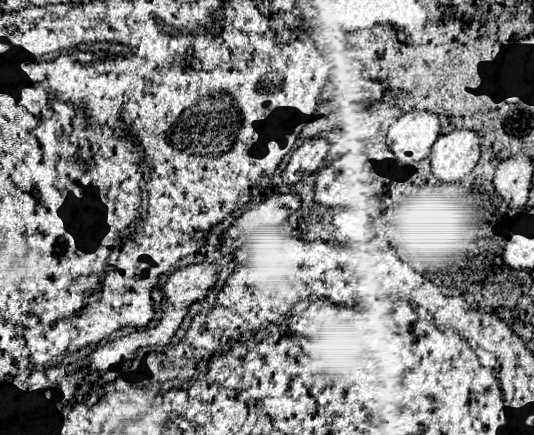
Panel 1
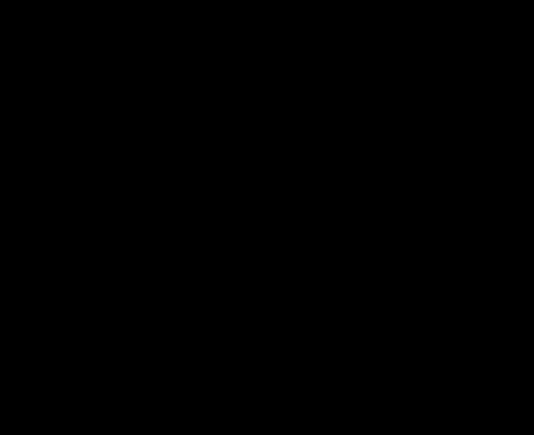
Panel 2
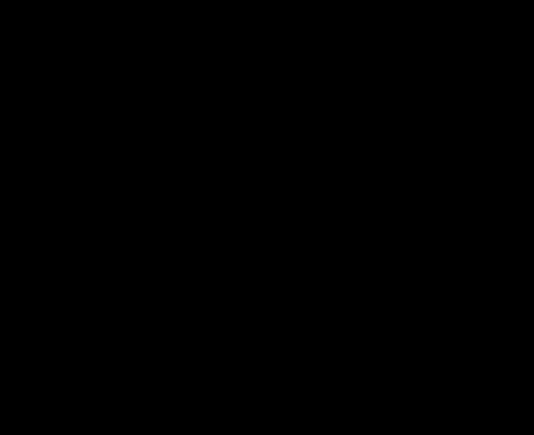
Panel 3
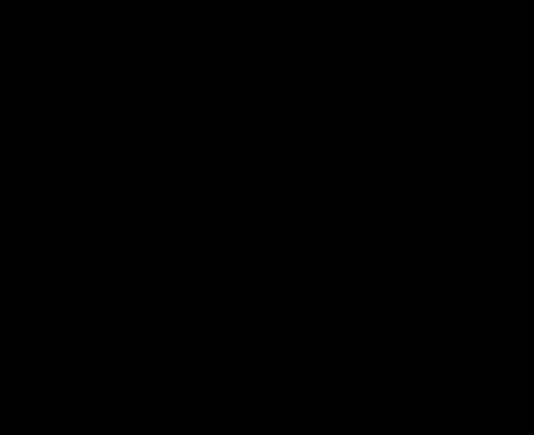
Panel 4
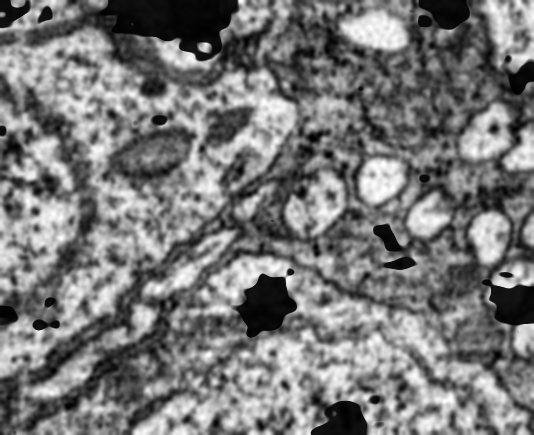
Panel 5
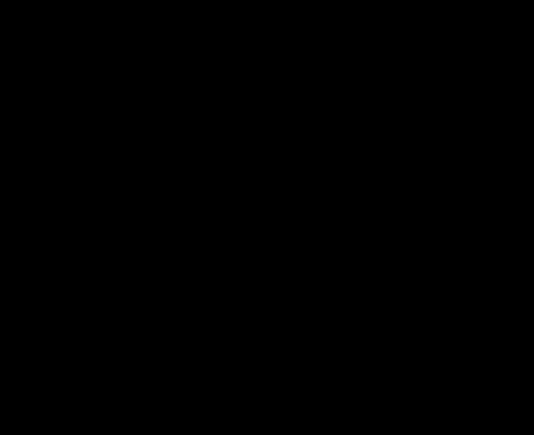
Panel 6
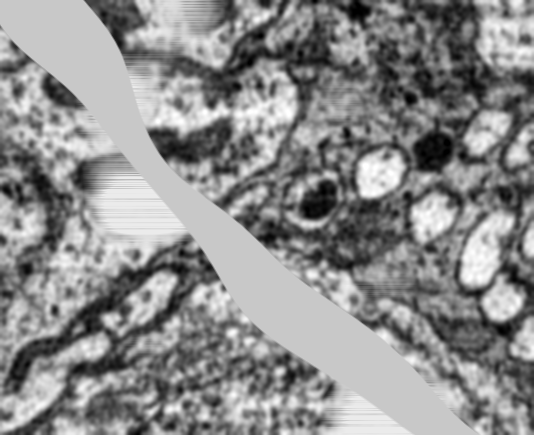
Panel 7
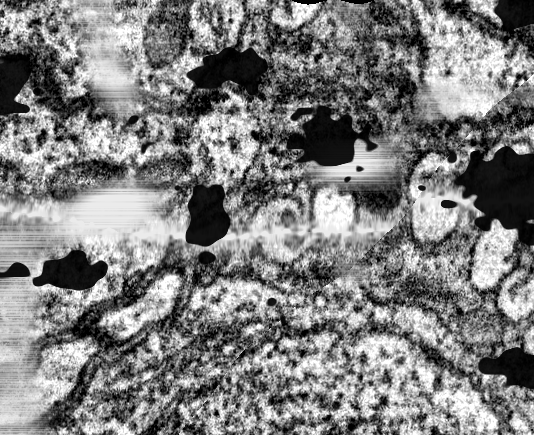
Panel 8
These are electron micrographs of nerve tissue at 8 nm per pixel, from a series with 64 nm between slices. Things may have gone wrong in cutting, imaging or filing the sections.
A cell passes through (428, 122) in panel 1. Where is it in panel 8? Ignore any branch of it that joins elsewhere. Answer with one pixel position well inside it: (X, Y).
(333, 205)

